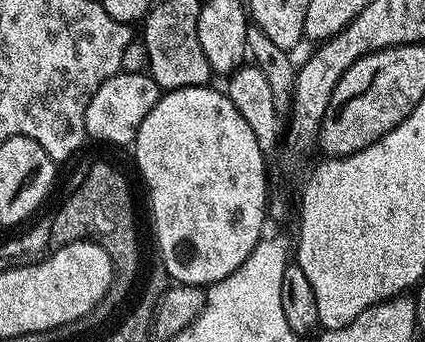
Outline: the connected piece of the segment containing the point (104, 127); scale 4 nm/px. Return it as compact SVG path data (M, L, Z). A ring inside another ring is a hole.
M123 69L117 75L108 77L96 93L88 101L86 110L86 134L91 140L99 139L102 143L115 143L122 147L133 144L134 138L138 136L140 125L148 113L156 105L160 97L160 88L156 81L145 70L129 71Z

